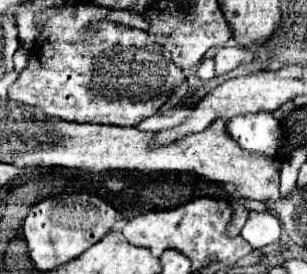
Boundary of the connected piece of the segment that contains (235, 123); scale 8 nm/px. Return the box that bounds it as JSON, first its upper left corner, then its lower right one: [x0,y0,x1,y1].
[228,113,282,157]

